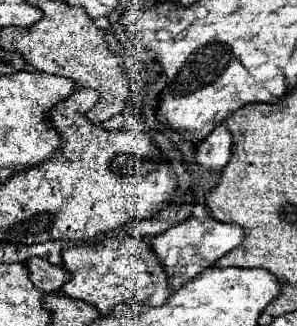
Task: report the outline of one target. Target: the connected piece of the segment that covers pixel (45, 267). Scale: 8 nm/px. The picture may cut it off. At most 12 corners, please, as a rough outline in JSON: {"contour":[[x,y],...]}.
{"contour":[[28,259],[30,279],[46,293],[58,291],[70,271],[46,259]]}

